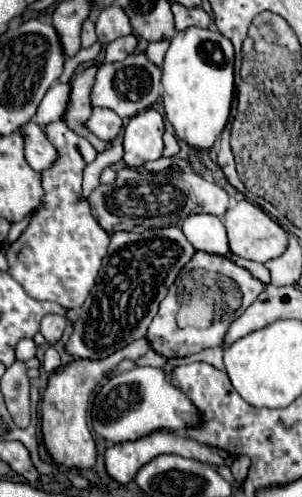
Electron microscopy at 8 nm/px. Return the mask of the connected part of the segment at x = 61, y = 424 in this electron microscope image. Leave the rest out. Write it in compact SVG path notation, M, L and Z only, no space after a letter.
M137 340L131 346L123 348L121 352L115 352L113 356L105 360L75 360L69 366L57 370L49 378L49 390L43 394L41 402L41 432L43 432L43 442L53 458L55 464L65 466L65 468L93 468L97 450L95 450L95 440L87 428L87 404L89 396L103 378L103 372L109 372L119 364L121 360L137 360L149 350L147 340Z

